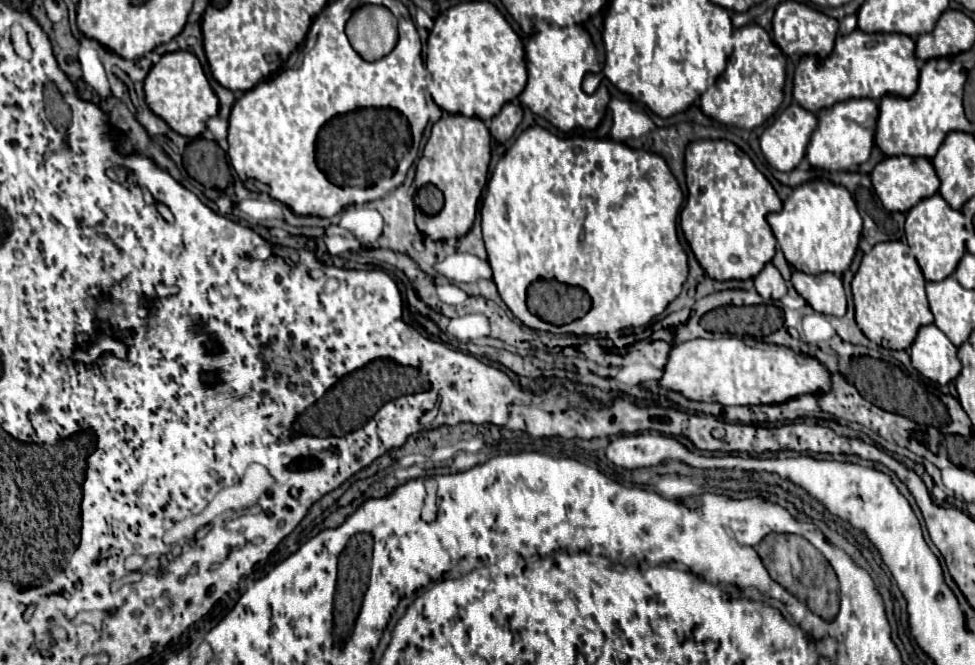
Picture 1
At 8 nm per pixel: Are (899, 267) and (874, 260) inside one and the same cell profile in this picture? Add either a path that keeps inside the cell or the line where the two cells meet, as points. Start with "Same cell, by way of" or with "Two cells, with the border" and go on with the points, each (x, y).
Same cell, by way of (884, 268)

